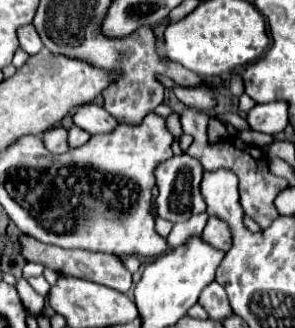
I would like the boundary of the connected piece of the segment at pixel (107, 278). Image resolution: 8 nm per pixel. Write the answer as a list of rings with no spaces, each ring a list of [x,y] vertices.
[[[22,237],[22,255],[28,261],[36,261],[36,263],[44,263],[46,267],[62,273],[62,275],[70,275],[70,277],[78,277],[78,279],[86,279],[86,281],[94,281],[94,283],[102,283],[110,289],[116,289],[120,293],[126,293],[132,285],[132,273],[126,271],[126,267],[122,265],[122,261],[114,255],[108,253],[94,253],[94,251],[80,251],[80,249],[62,249],[56,245],[46,245],[40,243],[32,237]]]

